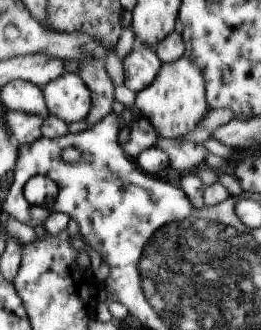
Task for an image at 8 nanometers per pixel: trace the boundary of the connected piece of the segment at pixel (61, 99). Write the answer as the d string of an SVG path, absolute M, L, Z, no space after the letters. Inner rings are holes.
M77 71L64 72L47 83L42 91L50 115L67 124L87 118L91 108L90 93Z

